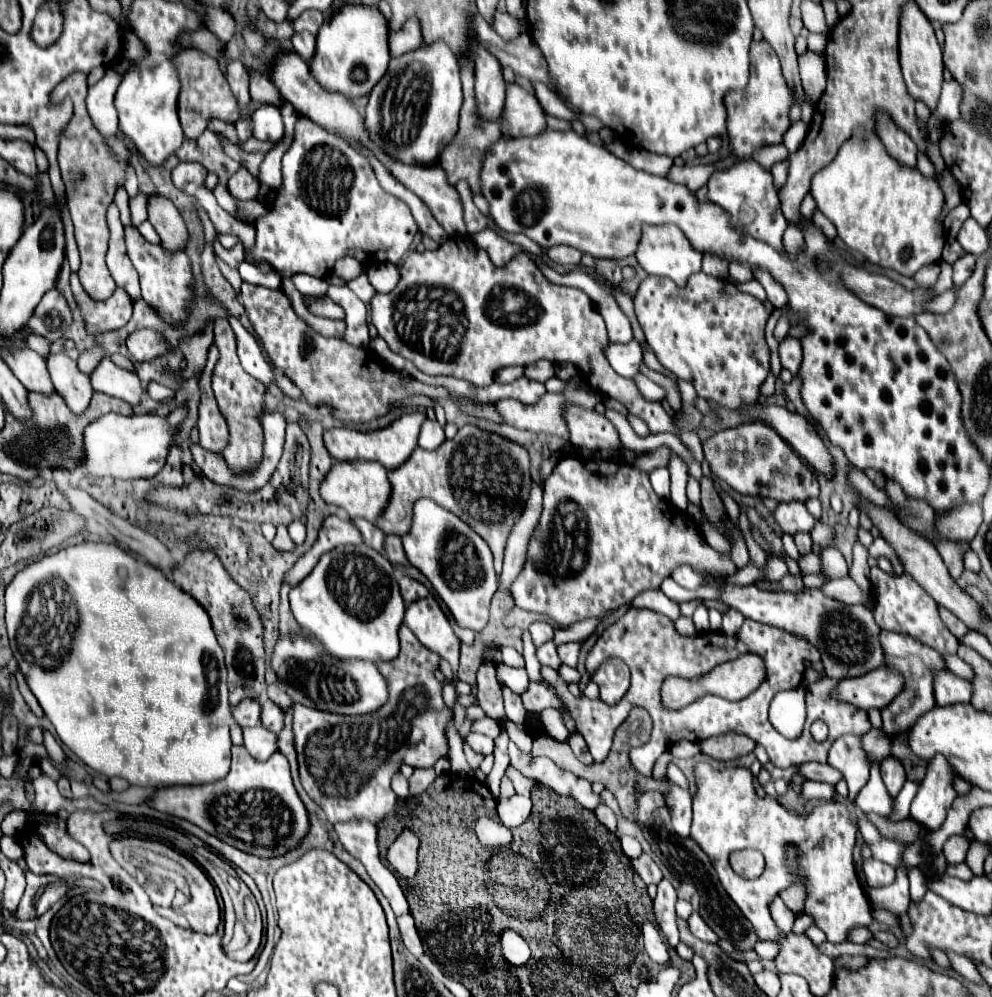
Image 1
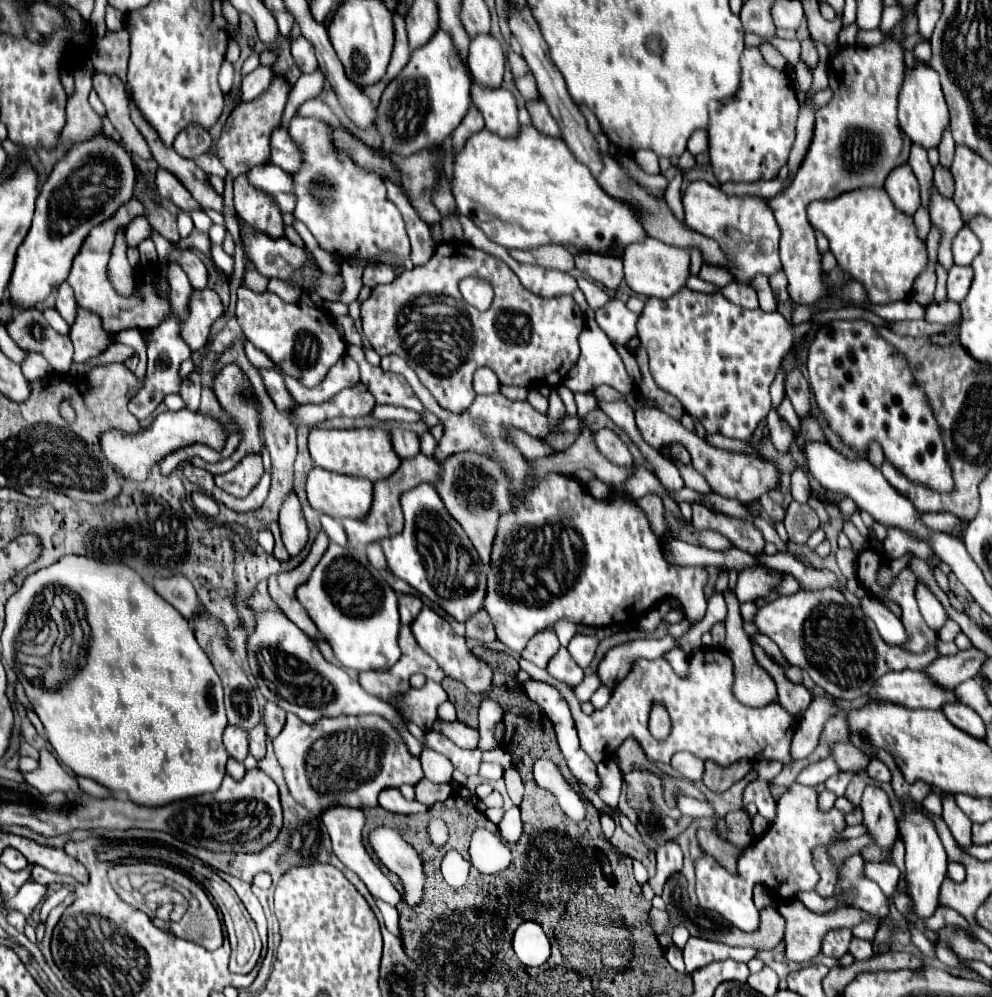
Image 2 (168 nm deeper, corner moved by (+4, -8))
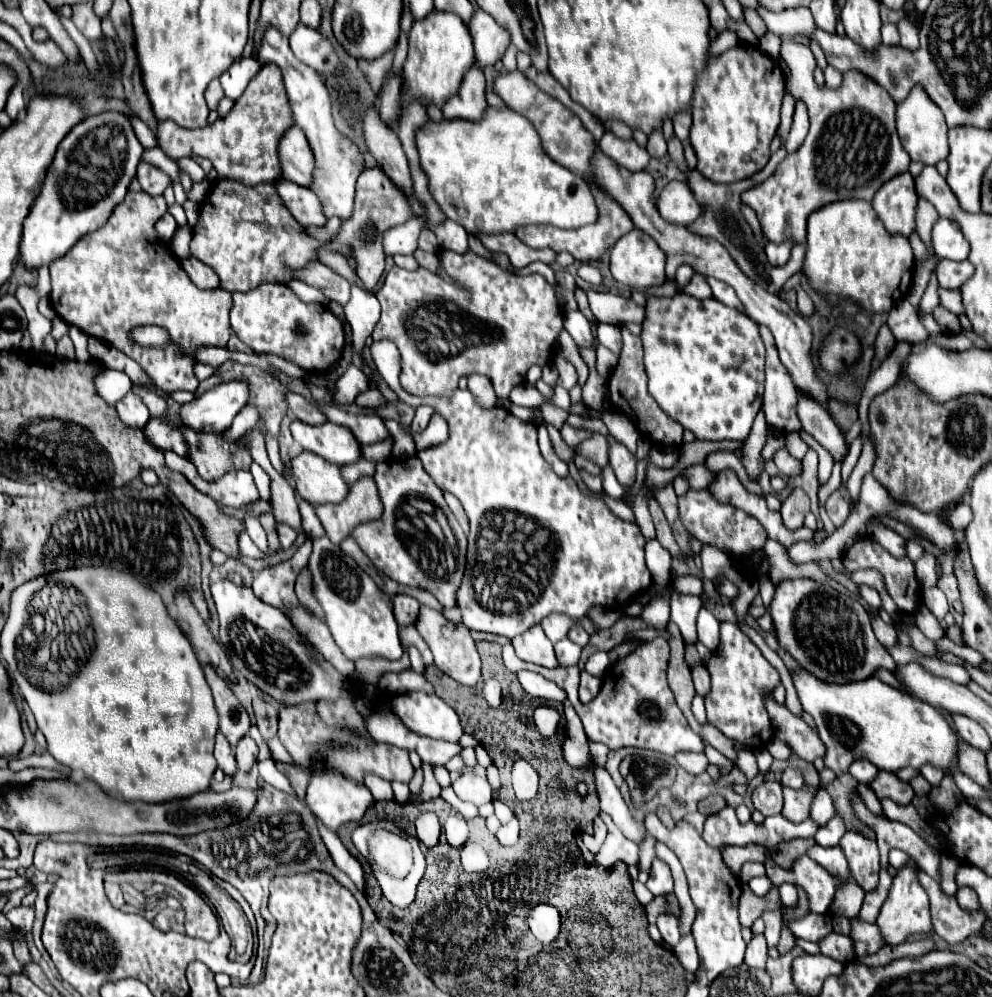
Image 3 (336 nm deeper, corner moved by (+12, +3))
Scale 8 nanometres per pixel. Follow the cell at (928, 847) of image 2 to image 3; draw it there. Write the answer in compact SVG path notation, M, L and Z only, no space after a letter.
M910 857L906 865L902 865L898 869L898 875L894 877L894 883L892 883L892 889L890 889L890 895L888 899L884 901L882 905L882 911L876 919L876 925L880 927L882 935L884 935L884 941L888 945L898 945L902 941L906 941L906 937L910 933L924 933L924 935L932 935L934 927L930 923L930 909L928 909L928 895L924 891L924 887L918 883L918 863Z

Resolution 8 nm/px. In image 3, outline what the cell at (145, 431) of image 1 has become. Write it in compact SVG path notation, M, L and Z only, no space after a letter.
M230 381L212 387L190 403L184 403L178 413L178 425L194 431L222 433L230 427L236 413L248 401L248 387L240 381Z

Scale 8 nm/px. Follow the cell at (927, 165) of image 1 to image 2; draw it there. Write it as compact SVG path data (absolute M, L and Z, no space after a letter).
M920 208L918 214L914 214L914 224L916 224L918 238L924 242L928 236L928 230L930 230L930 214L926 208Z

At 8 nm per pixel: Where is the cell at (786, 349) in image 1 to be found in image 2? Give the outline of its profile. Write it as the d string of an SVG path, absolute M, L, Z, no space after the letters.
M792 370L786 378L786 396L790 398L798 418L808 418L812 404L810 404L810 386L808 380L802 376L800 370Z

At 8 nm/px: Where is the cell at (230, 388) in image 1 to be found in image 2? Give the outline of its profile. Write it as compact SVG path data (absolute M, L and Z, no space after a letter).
M246 456L236 468L226 474L214 476L218 488L232 496L246 496L262 478L262 458L260 456Z

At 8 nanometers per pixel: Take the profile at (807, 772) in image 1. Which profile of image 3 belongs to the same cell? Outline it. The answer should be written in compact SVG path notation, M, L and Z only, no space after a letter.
M800 671L794 677L794 685L802 709L812 715L818 733L826 743L828 751L824 765L838 777L848 771L854 759L870 759L882 771L898 771L904 767L920 769L924 765L932 765L946 775L956 775L960 771L958 747L962 737L948 725L946 717L928 703L910 699L904 691L886 685L876 677L834 685L816 679L808 671Z

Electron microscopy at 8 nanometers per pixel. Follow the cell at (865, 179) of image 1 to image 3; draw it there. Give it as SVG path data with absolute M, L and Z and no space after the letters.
M864 199L828 203L814 211L808 219L806 247L804 273L816 291L830 295L830 303L848 297L868 311L888 311L910 287L914 253L908 239L890 235L878 215L874 215L872 203Z

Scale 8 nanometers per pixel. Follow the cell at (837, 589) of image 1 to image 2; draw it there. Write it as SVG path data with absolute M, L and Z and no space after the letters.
M866 596L860 602L862 602L860 604L862 610L870 618L874 618L874 624L878 626L878 632L884 638L886 644L890 644L890 646L904 646L908 642L908 634L904 630L904 624L888 608L884 608L876 598Z

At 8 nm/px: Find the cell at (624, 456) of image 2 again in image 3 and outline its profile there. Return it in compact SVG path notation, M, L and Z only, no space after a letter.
M612 435L608 437L608 461L618 481L630 487L636 479L636 457L632 457L628 449L620 441L616 441Z

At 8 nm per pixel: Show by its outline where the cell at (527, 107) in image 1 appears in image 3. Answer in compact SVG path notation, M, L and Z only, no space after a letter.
M472 67L462 81L458 95L450 97L442 107L446 119L470 119L478 121L486 113L486 79L482 69Z

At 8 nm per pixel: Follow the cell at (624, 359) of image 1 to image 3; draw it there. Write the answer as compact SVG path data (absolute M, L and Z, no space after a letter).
M568 311L564 315L564 329L572 335L578 347L592 347L594 345L594 335L588 319L580 311Z

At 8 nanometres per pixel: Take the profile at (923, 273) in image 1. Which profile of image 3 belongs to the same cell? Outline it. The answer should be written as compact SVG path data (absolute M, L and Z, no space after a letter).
M918 199L918 211L916 211L916 231L920 235L920 239L924 241L924 245L928 247L930 255L934 255L934 249L930 247L930 227L934 227L934 221L938 221L938 213L934 211L934 207L930 207L930 203L926 203L926 199Z

